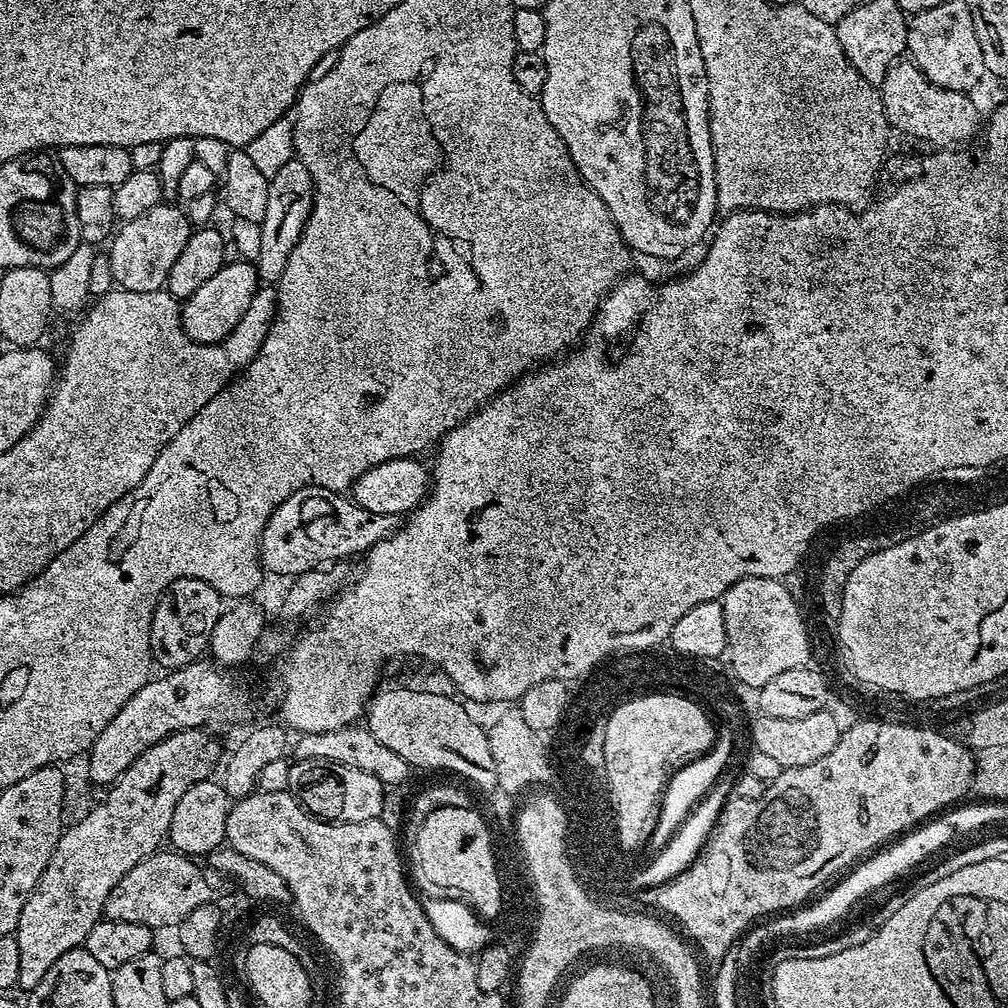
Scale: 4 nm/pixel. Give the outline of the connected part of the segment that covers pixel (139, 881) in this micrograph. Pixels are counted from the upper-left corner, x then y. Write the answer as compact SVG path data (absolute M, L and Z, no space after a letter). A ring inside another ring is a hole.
M161 850L143 860L130 870L130 874L126 874L126 878L122 878L122 882L118 882L105 908L107 919L136 922L153 930L175 929L190 914L194 914L194 910L214 900L212 884L196 864L199 863L195 859L181 856L175 850Z

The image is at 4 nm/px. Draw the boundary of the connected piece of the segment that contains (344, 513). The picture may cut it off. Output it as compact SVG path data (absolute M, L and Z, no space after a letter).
M312 490L301 495L295 502L285 504L272 517L272 522L260 545L262 567L265 573L272 575L273 572L276 576L288 576L287 578L332 570L335 564L340 564L343 560L352 560L355 556L363 557L367 554L374 545L385 539L386 533L389 531L387 528L391 524L394 524L393 517L370 514L370 510L362 510L362 506L358 506L356 501L347 495L339 492Z

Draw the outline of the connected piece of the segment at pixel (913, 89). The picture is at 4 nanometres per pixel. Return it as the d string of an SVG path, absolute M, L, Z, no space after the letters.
M902 62L892 68L888 80L882 85L882 95L889 125L895 131L897 128L898 131L905 132L906 135L913 136L914 139L921 140L924 144L933 144L931 146L933 149L956 150L961 146L968 146L964 144L970 143L975 138L979 128L981 131L982 116L980 120L980 112L976 109L971 95L962 92L947 92L944 88L934 86L934 82L930 82L926 74L922 74L922 70L918 70L911 62Z

